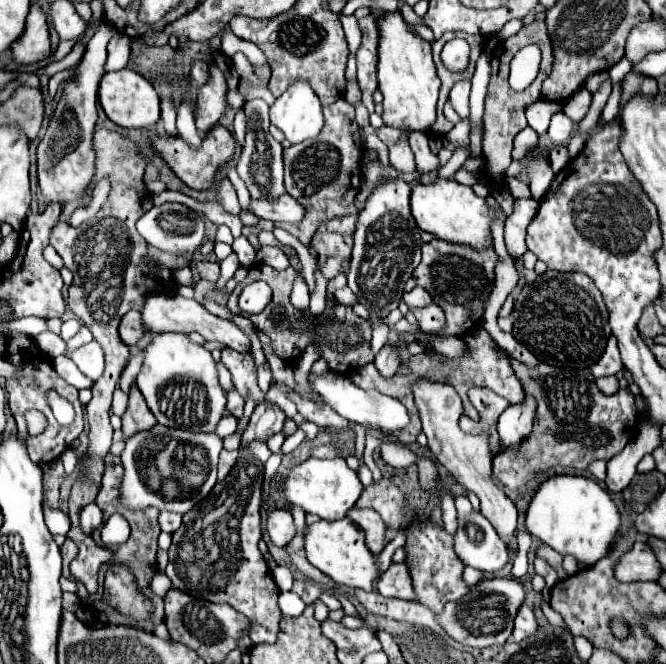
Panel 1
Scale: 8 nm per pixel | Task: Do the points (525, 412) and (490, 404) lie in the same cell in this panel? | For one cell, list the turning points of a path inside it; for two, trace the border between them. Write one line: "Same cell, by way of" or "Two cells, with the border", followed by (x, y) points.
Two cells, with the border (510, 404), (508, 409), (505, 409), (498, 419), (497, 431), (502, 443), (511, 447)

